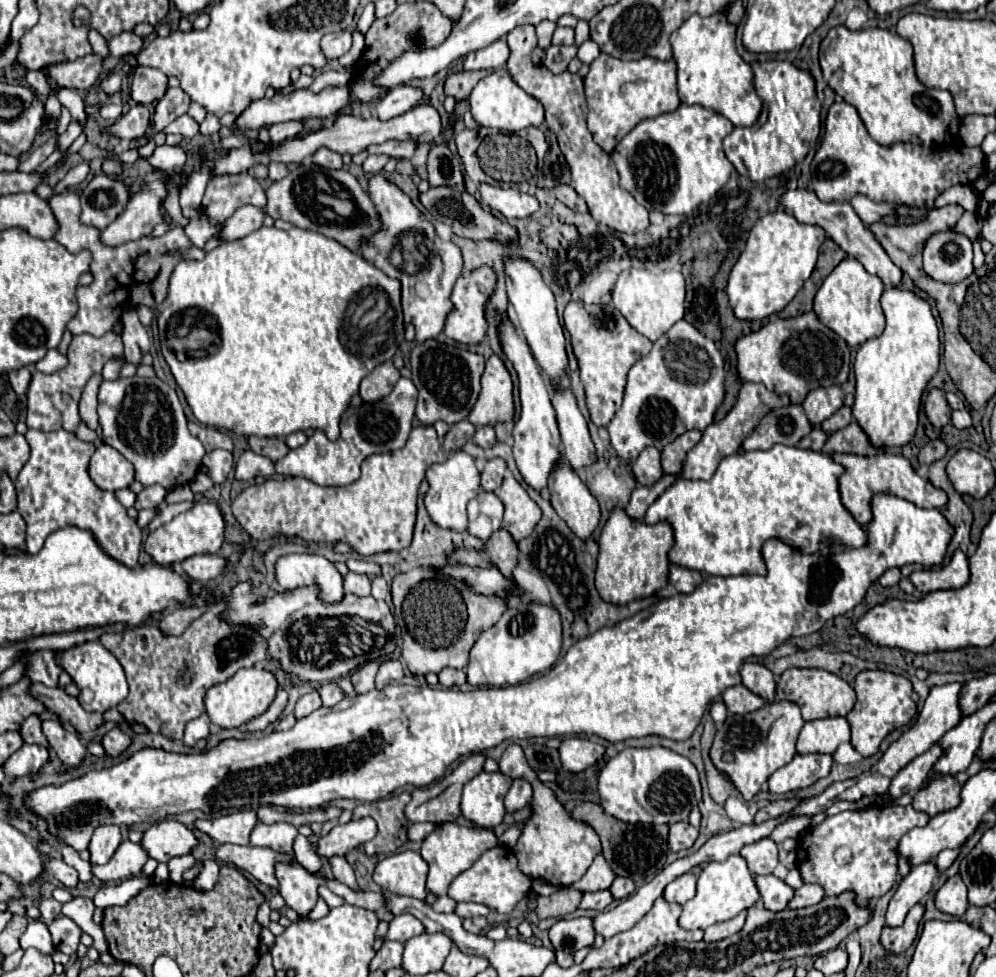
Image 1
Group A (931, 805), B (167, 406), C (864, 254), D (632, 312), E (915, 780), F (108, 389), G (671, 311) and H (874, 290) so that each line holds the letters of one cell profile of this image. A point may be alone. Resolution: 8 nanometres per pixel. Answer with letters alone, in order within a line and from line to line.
A
B F
C
D G
E
H

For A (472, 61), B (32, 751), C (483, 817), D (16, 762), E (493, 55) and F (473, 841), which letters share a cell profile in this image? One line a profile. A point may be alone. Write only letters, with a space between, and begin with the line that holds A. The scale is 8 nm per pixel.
A E
B D
C
F

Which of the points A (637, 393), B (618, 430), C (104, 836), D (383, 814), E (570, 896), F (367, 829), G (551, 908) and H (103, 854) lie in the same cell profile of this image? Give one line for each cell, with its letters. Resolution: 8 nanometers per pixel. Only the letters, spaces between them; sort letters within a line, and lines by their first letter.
A B
C H
D
E G
F

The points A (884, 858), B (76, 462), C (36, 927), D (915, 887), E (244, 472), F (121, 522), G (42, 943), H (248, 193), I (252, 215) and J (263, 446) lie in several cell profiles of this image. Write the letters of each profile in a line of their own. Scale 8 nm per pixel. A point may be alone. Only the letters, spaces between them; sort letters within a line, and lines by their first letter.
A
B F
C G
D
E
H
I
J

